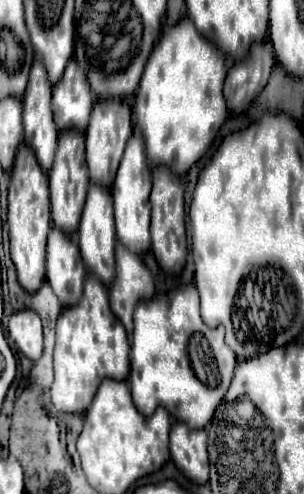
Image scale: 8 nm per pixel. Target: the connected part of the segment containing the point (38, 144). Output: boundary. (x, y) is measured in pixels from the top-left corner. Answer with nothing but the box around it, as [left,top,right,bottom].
[24,57,58,171]

